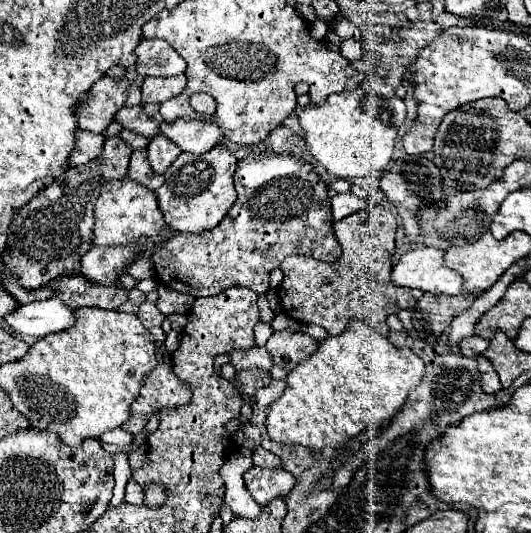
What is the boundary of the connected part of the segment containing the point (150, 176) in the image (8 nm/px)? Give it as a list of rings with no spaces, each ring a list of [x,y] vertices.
[[[133,152],[130,158],[127,177],[143,186],[147,186],[149,190],[157,190],[159,186],[163,186],[165,178],[159,174],[153,174],[149,168],[149,162],[145,158],[145,152]]]

